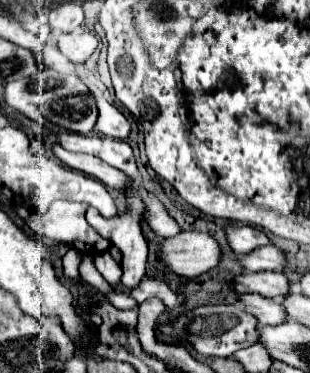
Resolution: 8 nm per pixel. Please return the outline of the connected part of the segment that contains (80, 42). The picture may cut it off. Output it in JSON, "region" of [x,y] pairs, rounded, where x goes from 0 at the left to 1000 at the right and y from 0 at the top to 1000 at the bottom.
{"region":[[[245,80],[239,91],[206,91],[187,123],[219,161],[277,161],[310,134],[316,107],[284,80]]]}

